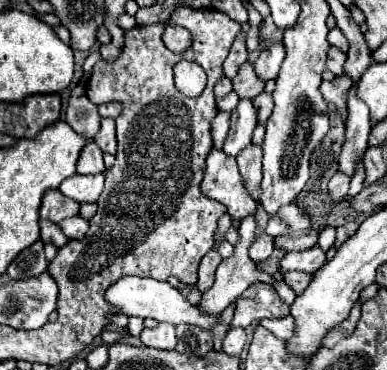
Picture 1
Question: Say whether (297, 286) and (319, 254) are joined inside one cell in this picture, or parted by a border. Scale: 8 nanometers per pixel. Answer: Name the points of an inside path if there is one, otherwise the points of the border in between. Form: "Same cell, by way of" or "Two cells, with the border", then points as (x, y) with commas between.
Two cells, with the border (282, 273), (291, 271), (304, 271), (312, 275)

